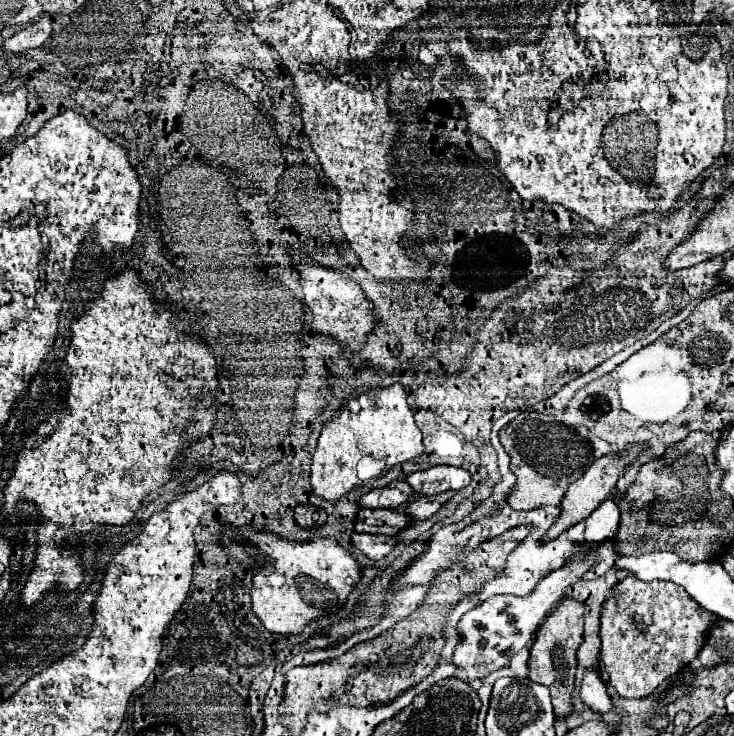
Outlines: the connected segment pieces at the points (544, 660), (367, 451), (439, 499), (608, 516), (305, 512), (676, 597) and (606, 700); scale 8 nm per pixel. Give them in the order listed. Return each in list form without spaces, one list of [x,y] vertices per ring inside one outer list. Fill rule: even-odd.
[[[564,600],[560,608],[544,618],[542,626],[538,628],[538,634],[534,638],[534,644],[530,648],[530,660],[528,660],[528,670],[530,670],[530,680],[544,684],[550,690],[552,704],[556,718],[566,720],[572,714],[572,692],[574,692],[574,678],[576,678],[576,652],[580,644],[584,642],[584,608],[576,600]]]
[[[396,382],[390,388],[364,392],[362,396],[350,399],[338,418],[324,424],[312,458],[312,492],[322,500],[338,502],[354,488],[364,486],[372,478],[384,476],[392,466],[410,462],[422,452],[422,432],[414,422],[404,388]]]
[[[444,492],[444,494],[438,494],[438,496],[420,496],[416,500],[412,500],[408,506],[406,506],[406,512],[412,516],[412,518],[420,518],[420,520],[426,520],[430,516],[434,516],[456,492]]]
[[[606,500],[594,514],[586,518],[586,540],[600,544],[618,530],[620,510],[614,500]]]
[[[298,506],[294,510],[294,518],[296,518],[296,524],[304,530],[310,530],[312,526],[318,526],[318,510],[312,508],[312,506]]]
[[[626,576],[612,588],[600,610],[600,662],[608,686],[622,698],[650,696],[698,658],[716,622],[718,616],[694,604],[682,586],[664,580],[642,582],[636,576]]]
[[[586,672],[584,674],[580,698],[586,706],[590,706],[592,710],[596,710],[600,714],[604,714],[612,708],[612,702],[608,696],[608,686],[606,686],[602,674],[598,674],[598,672]]]

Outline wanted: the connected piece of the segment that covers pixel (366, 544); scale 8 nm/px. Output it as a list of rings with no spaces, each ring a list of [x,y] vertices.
[[[354,534],[352,546],[364,552],[370,560],[382,560],[398,544],[398,536],[374,536],[374,534]]]

